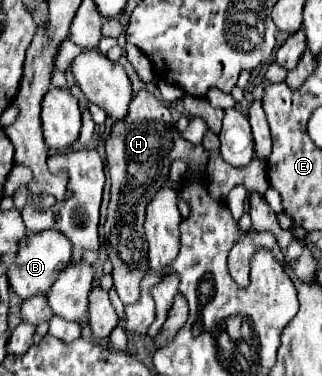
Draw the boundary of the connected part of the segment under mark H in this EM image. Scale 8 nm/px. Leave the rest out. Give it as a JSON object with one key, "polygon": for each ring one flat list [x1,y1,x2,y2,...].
{"polygon":[[145,89,133,97,127,119,113,125,111,135,105,141,105,153,111,177,111,199,107,207,103,245,113,265,111,275,115,291,125,305,131,305,139,301,141,281,149,269,147,241,143,233,145,207,153,195,169,183,169,169,177,157,189,157,191,161,191,155,201,155,201,163,207,163,209,153,201,145,185,141,173,125,171,111]]}

